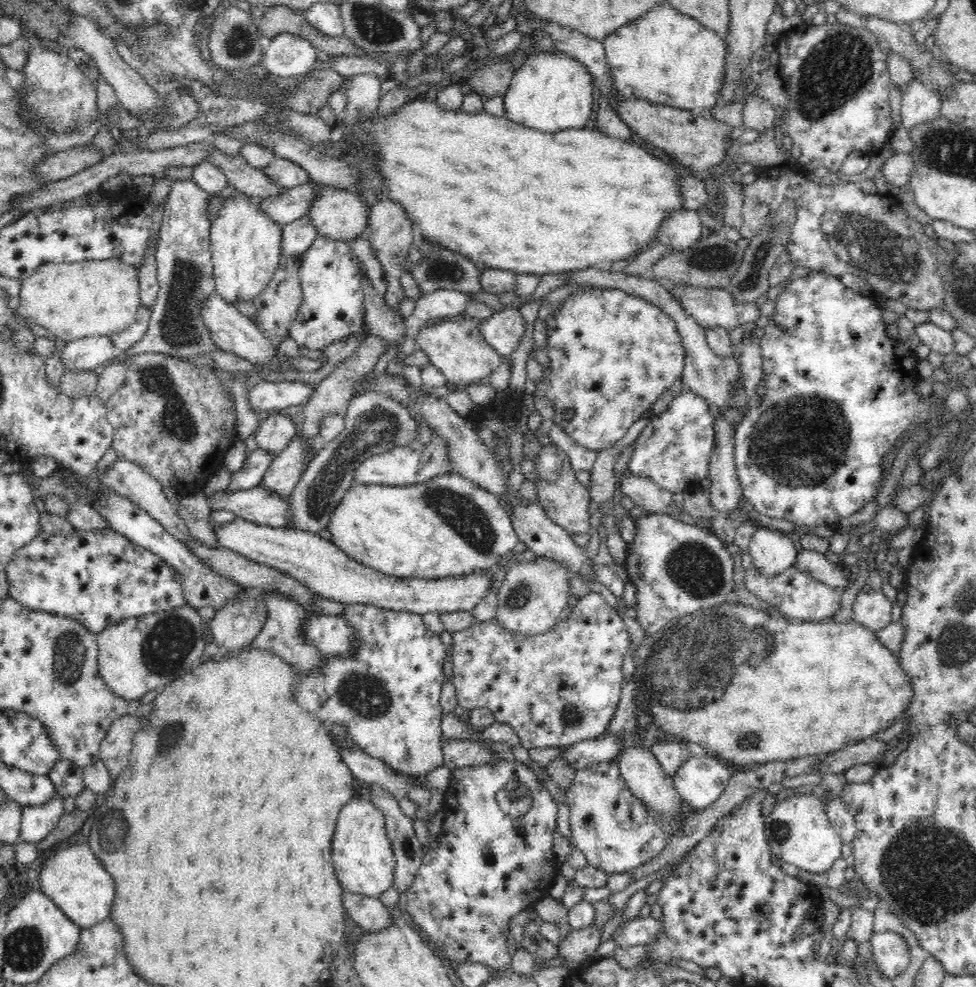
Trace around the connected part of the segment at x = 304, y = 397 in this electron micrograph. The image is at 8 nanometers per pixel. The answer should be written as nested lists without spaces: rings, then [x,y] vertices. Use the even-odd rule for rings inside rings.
[[[259,380],[248,390],[249,406],[262,418],[288,406],[304,406],[314,392],[312,384],[300,381],[270,382]]]

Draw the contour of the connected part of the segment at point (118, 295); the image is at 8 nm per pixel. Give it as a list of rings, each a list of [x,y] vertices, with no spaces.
[[[118,259],[46,263],[23,280],[20,306],[32,322],[66,343],[88,336],[110,336],[134,324],[143,306],[138,272]]]

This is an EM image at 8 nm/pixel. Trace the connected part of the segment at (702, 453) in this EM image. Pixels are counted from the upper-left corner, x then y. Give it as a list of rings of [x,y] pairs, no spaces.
[[[690,390],[680,393],[662,414],[650,418],[637,437],[634,452],[628,462],[629,472],[640,478],[652,479],[658,488],[671,493],[693,493],[708,476],[708,464],[714,454],[714,415],[712,406]]]

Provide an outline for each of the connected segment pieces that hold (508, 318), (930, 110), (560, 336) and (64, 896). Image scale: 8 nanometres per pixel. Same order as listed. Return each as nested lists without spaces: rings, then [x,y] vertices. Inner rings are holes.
[[[507,307],[502,311],[494,311],[488,319],[480,320],[480,331],[486,342],[508,359],[526,336],[526,320],[519,308]]]
[[[915,79],[903,94],[901,116],[901,123],[906,130],[938,119],[941,116],[940,96],[932,93],[930,87],[924,87],[922,82]]]
[[[588,286],[578,290],[575,294],[571,294],[561,306],[561,308],[552,316],[548,316],[546,321],[548,346],[547,352],[550,359],[550,368],[544,368],[545,377],[541,381],[536,382],[536,390],[533,392],[533,398],[544,398],[550,400],[554,407],[555,415],[553,416],[554,424],[566,430],[570,437],[574,438],[578,444],[585,446],[587,449],[595,451],[610,451],[613,444],[616,444],[620,438],[624,438],[626,430],[640,420],[644,412],[650,412],[652,404],[656,403],[659,396],[667,391],[675,380],[682,376],[683,366],[685,365],[686,351],[681,343],[681,336],[677,331],[677,324],[658,306],[651,302],[628,294],[622,289],[608,289],[606,287]],[[566,409],[574,410],[574,417],[569,421],[564,420],[562,412]]]
[[[89,843],[76,844],[53,852],[43,862],[39,876],[41,891],[79,927],[88,928],[110,917],[116,896],[116,883],[90,850]]]

